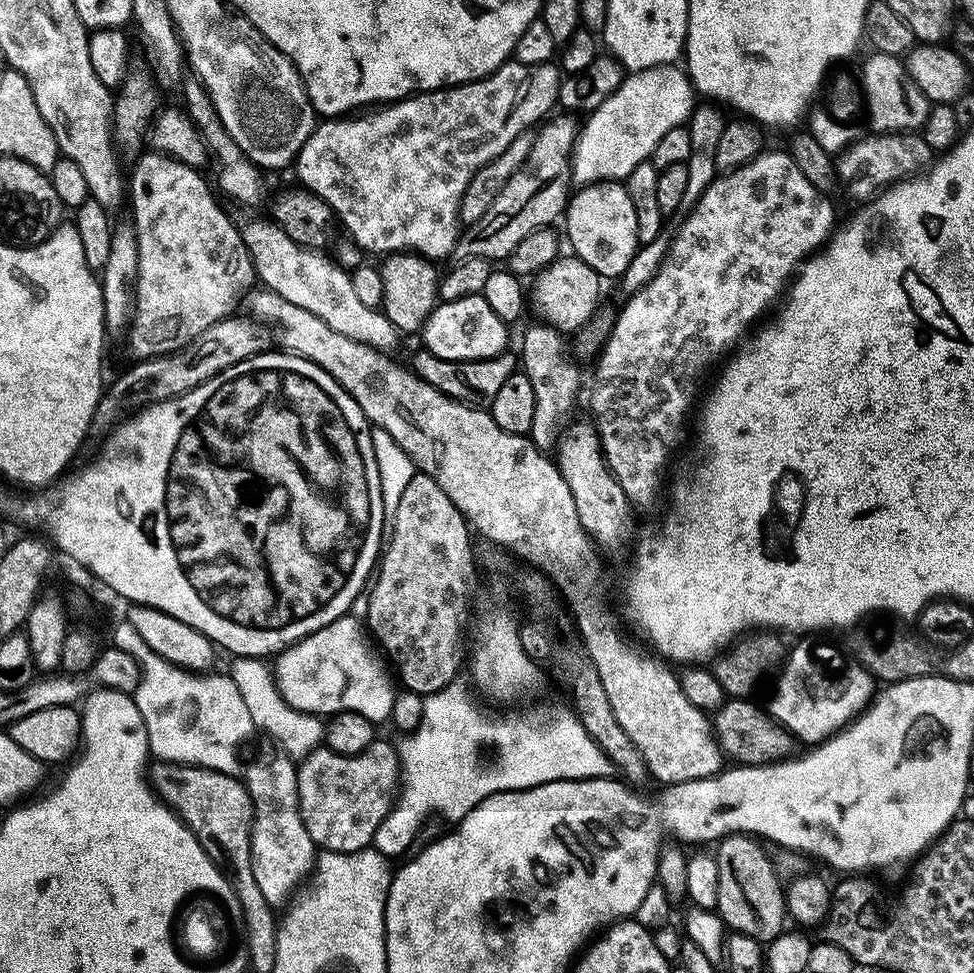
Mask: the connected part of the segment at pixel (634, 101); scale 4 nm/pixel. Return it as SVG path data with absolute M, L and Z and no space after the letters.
M683 67L651 68L629 75L621 88L587 117L588 125L583 125L572 165L575 183L587 186L627 181L639 164L651 161L654 146L662 137L691 121L697 104L697 93Z

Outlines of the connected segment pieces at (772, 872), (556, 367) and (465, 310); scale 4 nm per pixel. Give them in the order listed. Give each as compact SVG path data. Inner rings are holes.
M744 834L725 839L719 845L722 875L718 886L718 908L720 917L733 933L749 936L767 946L784 935L784 920L787 921L789 915L785 889L782 886L780 889L780 876L763 847L763 843Z
M543 322L536 325L524 336L524 360L522 356L522 372L528 376L534 386L537 410L530 439L539 448L552 450L559 445L565 428L570 423L572 411L576 408L576 399L580 396L580 372L577 361L570 355L570 344L556 329Z
M471 296L438 305L427 319L420 336L424 338L423 347L443 361L476 361L505 355L509 349L508 332L509 325L494 314L484 296Z

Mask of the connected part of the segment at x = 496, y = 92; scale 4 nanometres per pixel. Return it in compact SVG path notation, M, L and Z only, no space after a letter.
M509 62L492 76L473 84L417 94L355 118L329 119L317 127L300 151L299 183L328 203L335 219L344 223L350 240L363 253L373 252L379 258L393 253L416 253L439 262L451 257L460 242L460 205L470 182L474 182L476 173L517 143L527 128L535 129L553 115L552 107L555 109L560 102L561 79L561 69L555 63L522 66Z

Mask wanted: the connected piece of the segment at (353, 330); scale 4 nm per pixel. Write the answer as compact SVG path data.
M268 218L252 220L248 225L243 225L242 244L252 256L252 265L256 267L259 283L267 291L286 298L286 302L294 302L294 306L302 306L302 310L310 310L310 314L322 318L322 322L326 322L330 330L338 330L338 334L346 334L346 338L354 338L354 342L362 342L380 352L395 353L398 338L395 326L388 321L383 311L370 309L358 299L351 275L335 259L327 260L319 251L303 248L301 244L294 242L294 238L290 238L290 234L280 229L279 224Z

